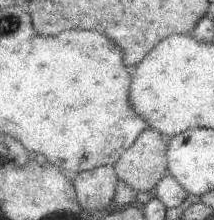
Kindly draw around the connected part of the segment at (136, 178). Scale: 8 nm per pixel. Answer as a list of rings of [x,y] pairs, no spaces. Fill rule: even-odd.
[[[149,128],[114,167],[121,180],[140,192],[153,194],[159,182],[169,175],[168,149],[168,139]]]

